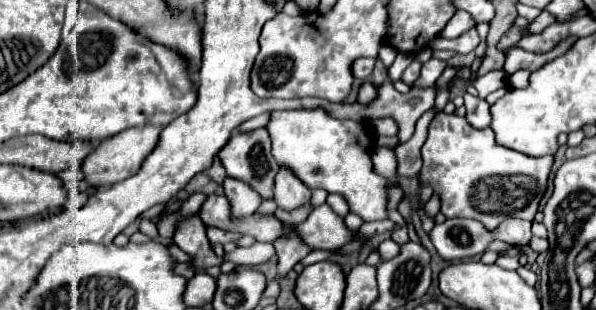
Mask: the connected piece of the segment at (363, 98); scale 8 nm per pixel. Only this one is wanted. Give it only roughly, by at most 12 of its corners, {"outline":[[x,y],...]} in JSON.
{"outline":[[362,83],[358,103],[370,103],[376,97],[376,87]]}

